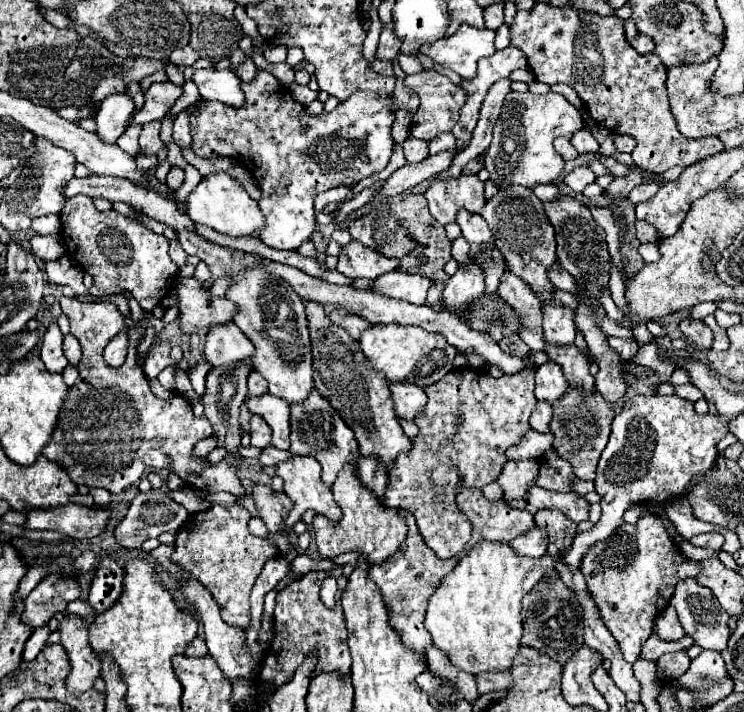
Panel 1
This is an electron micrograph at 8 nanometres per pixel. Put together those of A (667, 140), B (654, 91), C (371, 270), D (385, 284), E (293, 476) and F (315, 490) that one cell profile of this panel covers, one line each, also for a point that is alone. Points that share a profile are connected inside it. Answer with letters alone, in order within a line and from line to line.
A B
C
D
E F

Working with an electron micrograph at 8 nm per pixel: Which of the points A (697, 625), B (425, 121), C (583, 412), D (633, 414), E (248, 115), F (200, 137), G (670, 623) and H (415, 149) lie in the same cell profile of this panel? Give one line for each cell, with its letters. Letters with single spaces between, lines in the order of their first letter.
A
B
C
D
E F
G
H

